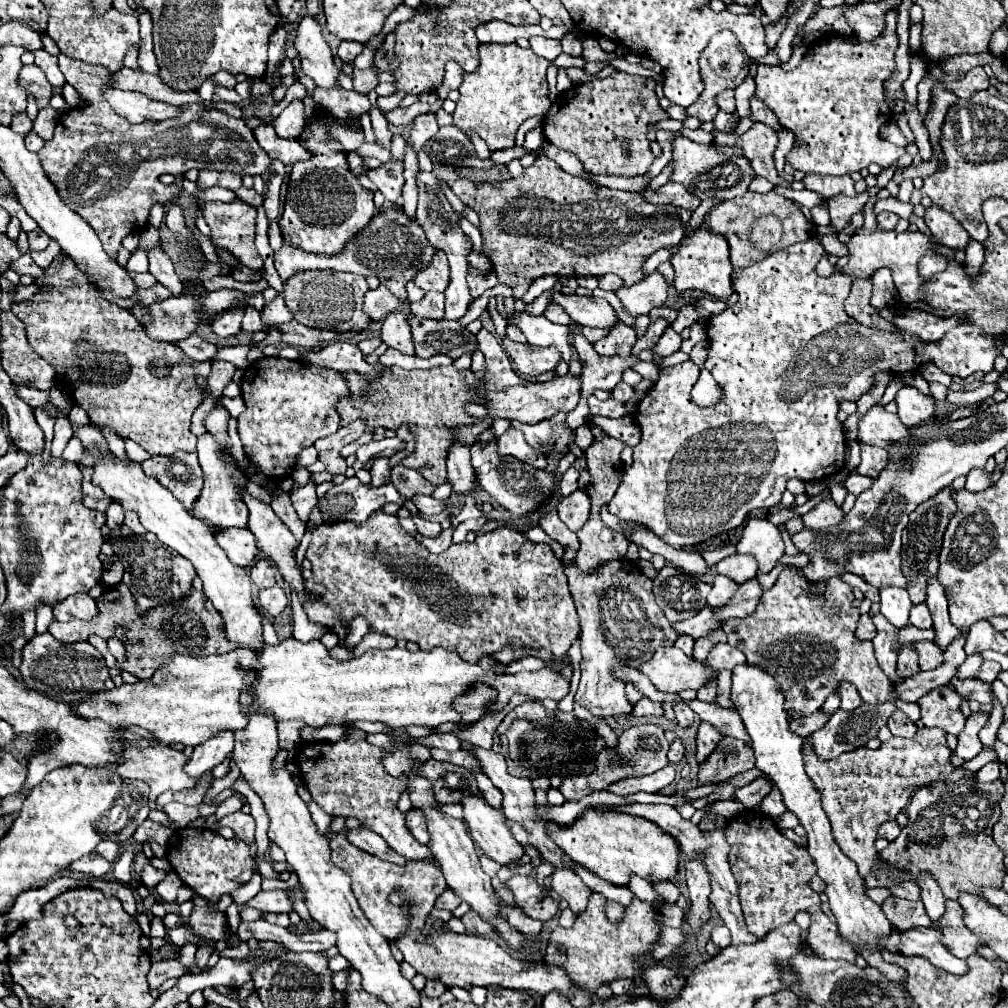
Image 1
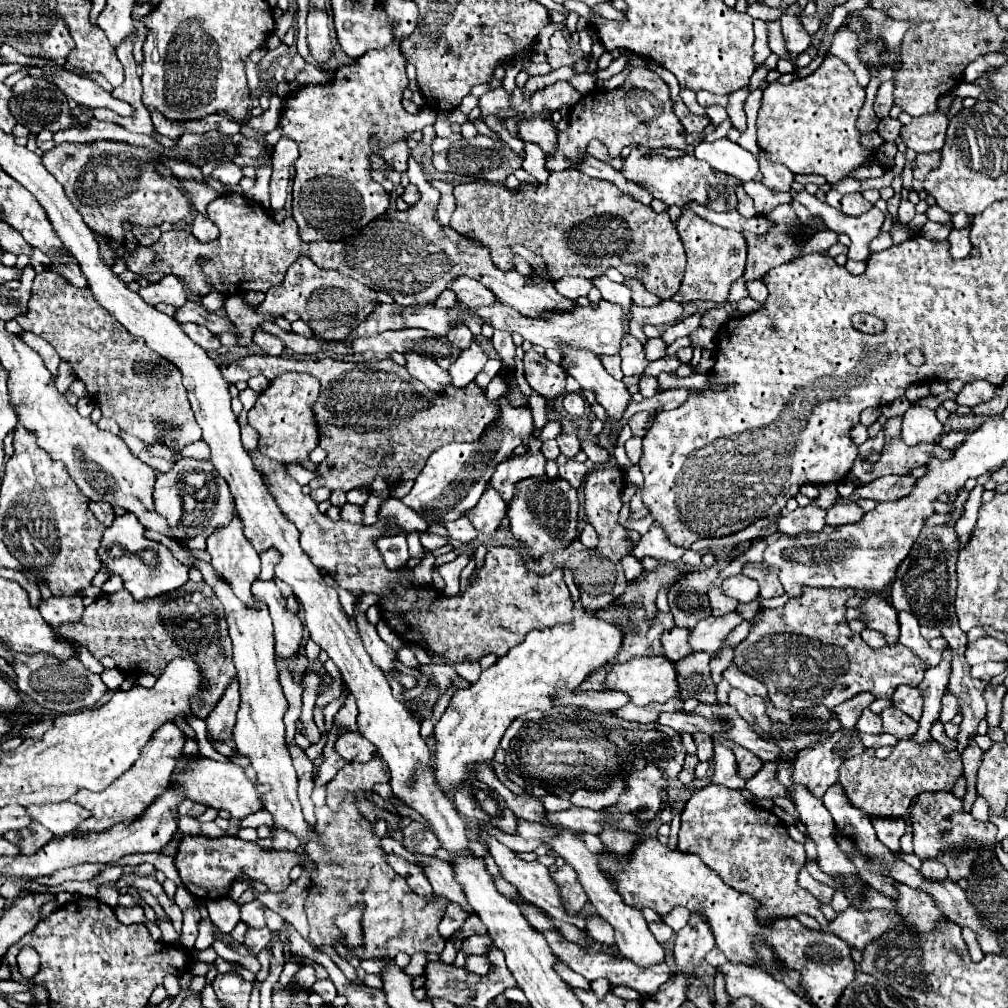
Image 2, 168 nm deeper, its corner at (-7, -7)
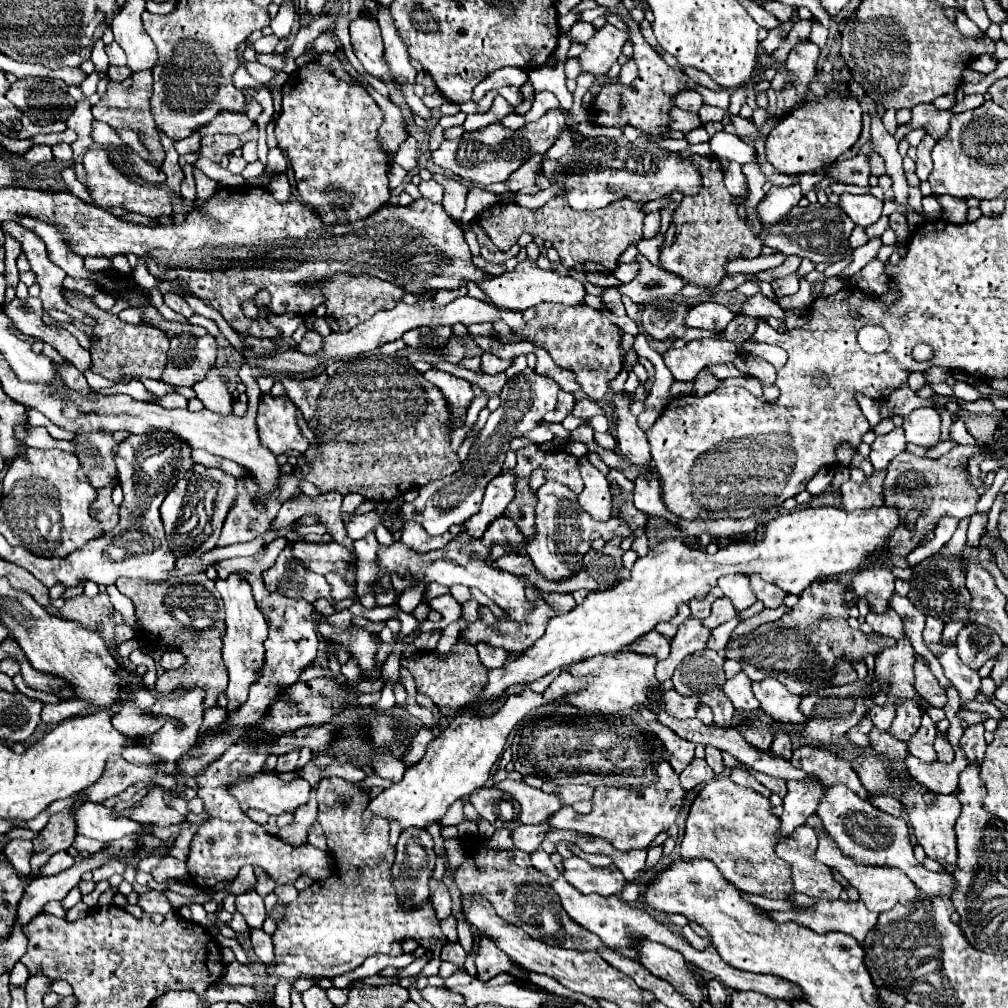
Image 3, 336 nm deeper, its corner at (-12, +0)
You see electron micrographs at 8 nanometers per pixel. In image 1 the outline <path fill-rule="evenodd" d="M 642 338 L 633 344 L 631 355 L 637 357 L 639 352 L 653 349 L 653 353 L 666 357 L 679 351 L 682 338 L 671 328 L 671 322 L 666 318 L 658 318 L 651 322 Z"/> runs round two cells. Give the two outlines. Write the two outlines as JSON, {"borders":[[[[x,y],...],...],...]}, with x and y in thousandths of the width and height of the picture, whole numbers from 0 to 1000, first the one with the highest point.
{"borders":[[[[653,315],[650,319],[646,319],[639,333],[633,335],[628,341],[626,352],[632,354],[634,349],[649,346],[649,343],[651,343],[651,340],[653,340],[653,337],[655,337],[662,324],[666,324],[666,319],[661,317],[661,315]]],[[[662,324],[660,325],[659,331],[655,334],[655,337],[653,337],[653,340],[651,340],[651,343],[649,343],[648,350],[657,354],[665,353],[665,351],[674,348],[677,337],[668,325]]]]}

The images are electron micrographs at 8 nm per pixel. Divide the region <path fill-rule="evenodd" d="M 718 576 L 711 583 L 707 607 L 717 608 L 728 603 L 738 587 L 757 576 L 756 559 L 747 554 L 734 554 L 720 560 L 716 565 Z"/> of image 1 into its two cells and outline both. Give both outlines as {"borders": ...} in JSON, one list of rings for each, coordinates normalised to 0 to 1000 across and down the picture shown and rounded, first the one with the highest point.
{"borders":[[[[728,550],[714,556],[710,561],[712,570],[722,571],[730,580],[738,579],[751,571],[750,555],[741,550]]],[[[712,570],[705,578],[705,585],[701,592],[701,602],[711,603],[722,598],[726,591],[732,586],[733,580],[722,573],[722,571]]]]}

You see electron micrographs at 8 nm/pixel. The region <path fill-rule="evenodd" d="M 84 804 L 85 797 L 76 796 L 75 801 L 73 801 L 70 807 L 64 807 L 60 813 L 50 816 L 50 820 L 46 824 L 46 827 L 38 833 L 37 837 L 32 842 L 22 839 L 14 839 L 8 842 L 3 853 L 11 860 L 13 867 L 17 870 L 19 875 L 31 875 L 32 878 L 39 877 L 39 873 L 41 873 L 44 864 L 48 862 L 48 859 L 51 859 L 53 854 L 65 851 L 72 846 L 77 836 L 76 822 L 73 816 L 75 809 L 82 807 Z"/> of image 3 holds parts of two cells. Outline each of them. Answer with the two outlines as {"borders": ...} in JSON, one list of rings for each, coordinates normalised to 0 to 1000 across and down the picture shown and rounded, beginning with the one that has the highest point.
{"borders":[[[[74,791],[74,795],[69,799],[69,801],[63,801],[60,807],[56,809],[51,809],[50,813],[46,817],[46,820],[38,826],[37,830],[33,833],[33,847],[31,849],[31,870],[39,870],[41,862],[43,862],[44,857],[51,852],[53,847],[57,845],[64,844],[69,841],[73,836],[76,829],[75,825],[75,815],[73,813],[74,803],[81,801],[84,798],[84,791]]],[[[22,832],[10,833],[3,846],[11,853],[13,860],[21,869],[31,868],[31,849],[33,847],[33,834]]]]}

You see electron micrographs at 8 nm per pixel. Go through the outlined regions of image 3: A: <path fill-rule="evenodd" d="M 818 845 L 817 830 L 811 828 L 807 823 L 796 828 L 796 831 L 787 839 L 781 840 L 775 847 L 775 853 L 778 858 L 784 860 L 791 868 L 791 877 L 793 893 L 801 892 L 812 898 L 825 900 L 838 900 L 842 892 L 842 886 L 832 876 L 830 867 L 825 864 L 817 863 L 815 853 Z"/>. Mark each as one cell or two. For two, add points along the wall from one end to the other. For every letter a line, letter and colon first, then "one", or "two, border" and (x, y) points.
A: one

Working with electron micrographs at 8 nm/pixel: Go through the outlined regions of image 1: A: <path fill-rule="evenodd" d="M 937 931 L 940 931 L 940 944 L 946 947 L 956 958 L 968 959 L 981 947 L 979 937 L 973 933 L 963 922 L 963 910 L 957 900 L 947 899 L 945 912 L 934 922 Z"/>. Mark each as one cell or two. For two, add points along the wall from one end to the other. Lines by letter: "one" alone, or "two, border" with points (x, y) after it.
A: one

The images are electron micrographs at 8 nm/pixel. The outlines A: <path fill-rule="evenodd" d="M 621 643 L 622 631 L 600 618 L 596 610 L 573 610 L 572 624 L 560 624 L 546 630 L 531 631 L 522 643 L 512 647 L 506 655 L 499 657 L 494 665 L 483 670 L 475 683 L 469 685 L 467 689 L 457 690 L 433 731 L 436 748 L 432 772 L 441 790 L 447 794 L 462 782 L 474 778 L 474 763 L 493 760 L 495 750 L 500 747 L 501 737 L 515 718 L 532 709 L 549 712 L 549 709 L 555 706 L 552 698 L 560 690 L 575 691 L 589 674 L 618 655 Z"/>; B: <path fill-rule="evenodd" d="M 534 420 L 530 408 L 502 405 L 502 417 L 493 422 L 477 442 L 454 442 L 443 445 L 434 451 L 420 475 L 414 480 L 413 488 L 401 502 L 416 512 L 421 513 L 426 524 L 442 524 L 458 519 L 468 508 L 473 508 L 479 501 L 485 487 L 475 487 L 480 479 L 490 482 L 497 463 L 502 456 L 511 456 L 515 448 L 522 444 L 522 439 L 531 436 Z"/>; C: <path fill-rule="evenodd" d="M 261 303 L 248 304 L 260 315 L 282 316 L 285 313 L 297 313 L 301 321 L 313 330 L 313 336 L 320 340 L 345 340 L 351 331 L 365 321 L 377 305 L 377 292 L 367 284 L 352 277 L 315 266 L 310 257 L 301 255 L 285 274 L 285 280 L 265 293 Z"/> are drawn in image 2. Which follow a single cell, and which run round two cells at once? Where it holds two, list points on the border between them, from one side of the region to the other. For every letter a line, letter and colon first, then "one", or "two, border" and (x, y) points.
A: one
B: one
C: one

